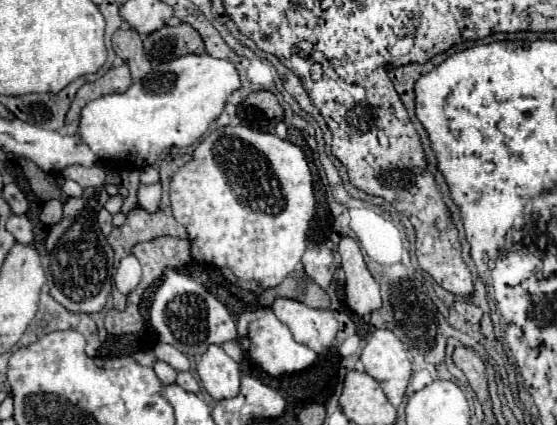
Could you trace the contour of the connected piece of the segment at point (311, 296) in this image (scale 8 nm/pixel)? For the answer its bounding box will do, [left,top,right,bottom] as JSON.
[259,271,329,309]

